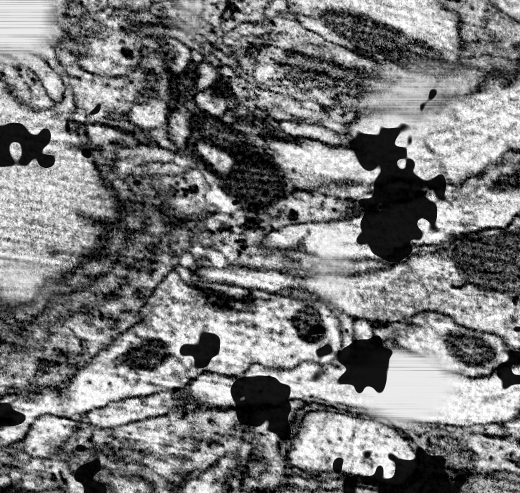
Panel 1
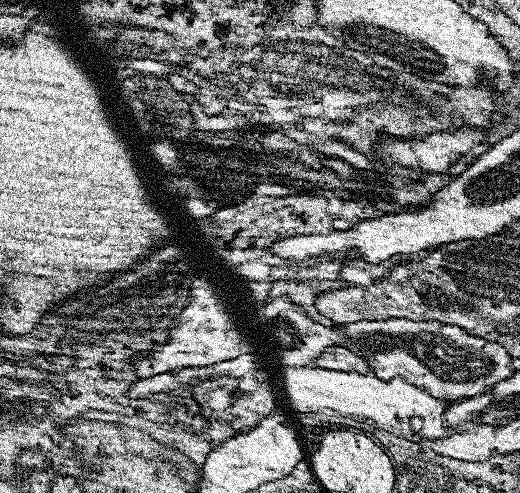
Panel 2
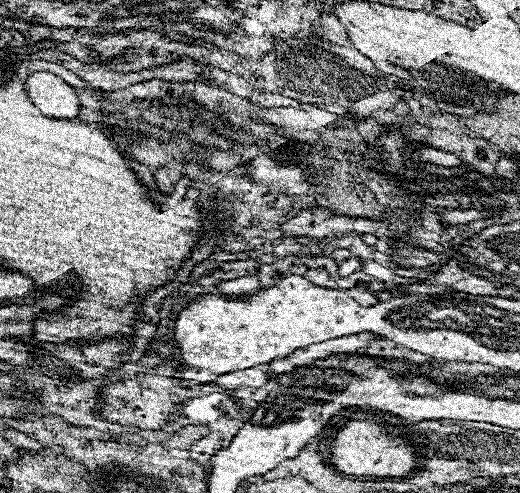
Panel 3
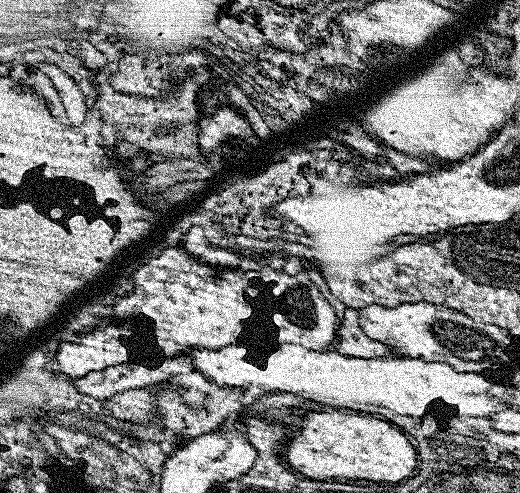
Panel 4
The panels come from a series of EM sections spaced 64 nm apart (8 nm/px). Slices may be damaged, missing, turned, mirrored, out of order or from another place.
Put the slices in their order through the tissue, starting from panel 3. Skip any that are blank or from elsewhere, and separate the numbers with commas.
3, 2, 4, 1

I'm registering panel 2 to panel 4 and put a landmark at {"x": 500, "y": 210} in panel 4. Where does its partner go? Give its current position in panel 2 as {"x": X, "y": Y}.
{"x": 484, "y": 224}

